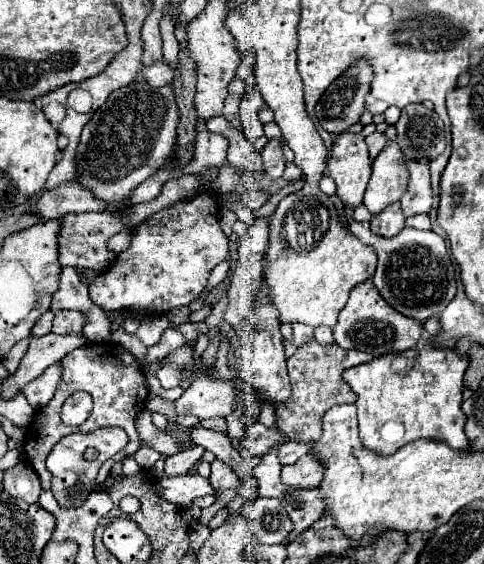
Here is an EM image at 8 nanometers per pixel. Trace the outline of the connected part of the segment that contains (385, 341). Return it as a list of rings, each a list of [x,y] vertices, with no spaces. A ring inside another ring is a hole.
[[[361,282],[351,290],[351,296],[347,300],[347,306],[339,314],[339,322],[333,326],[333,338],[341,348],[349,350],[361,350],[369,352],[373,356],[399,352],[413,348],[423,334],[421,322],[413,322],[413,318],[405,318],[403,314],[397,314],[375,290],[373,282]]]

